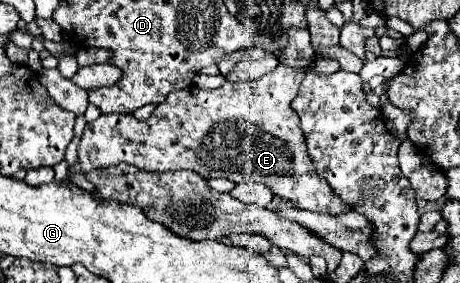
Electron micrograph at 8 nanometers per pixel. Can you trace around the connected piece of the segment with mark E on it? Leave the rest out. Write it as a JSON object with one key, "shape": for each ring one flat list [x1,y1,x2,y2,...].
{"shape":[[280,63,258,81,224,83,214,91,202,91,194,85,172,91,144,121,138,121,134,115,100,115,86,125,78,145,78,161,70,167,64,183,72,185,70,177,74,173,88,173,118,163,130,163,150,173,190,169,206,179,226,177,234,183,264,183,274,195,294,201,300,209,330,215,346,213,348,205,318,177,306,153,298,115,292,109,302,79,304,73]]}

